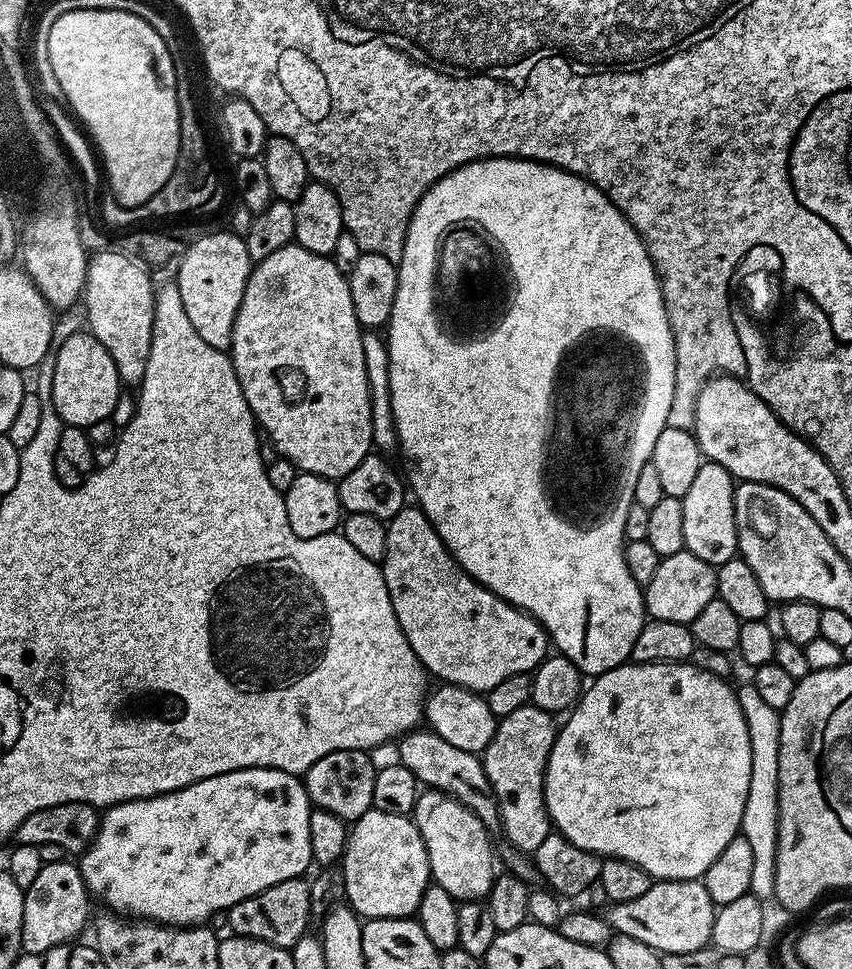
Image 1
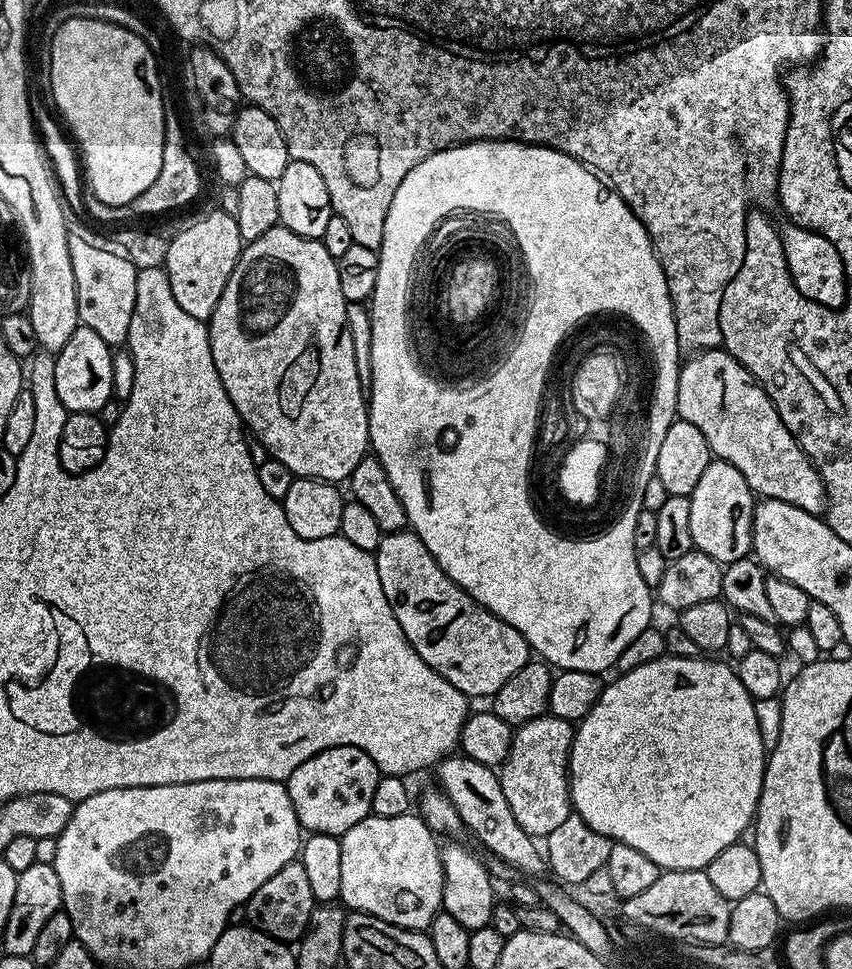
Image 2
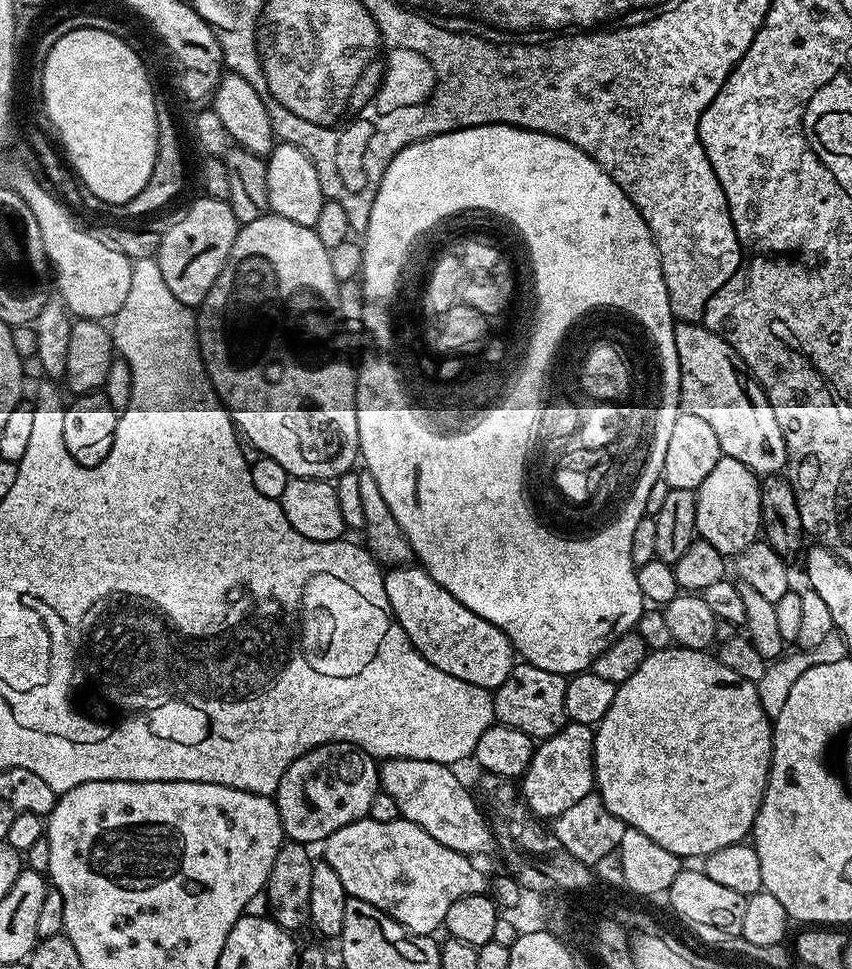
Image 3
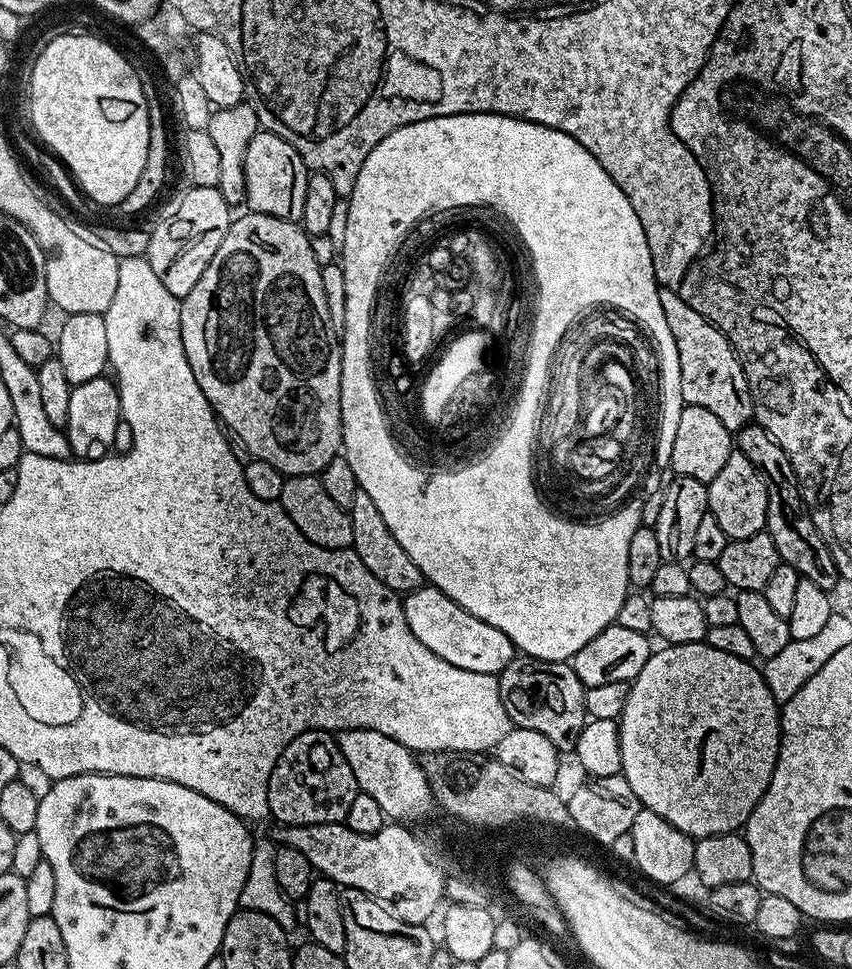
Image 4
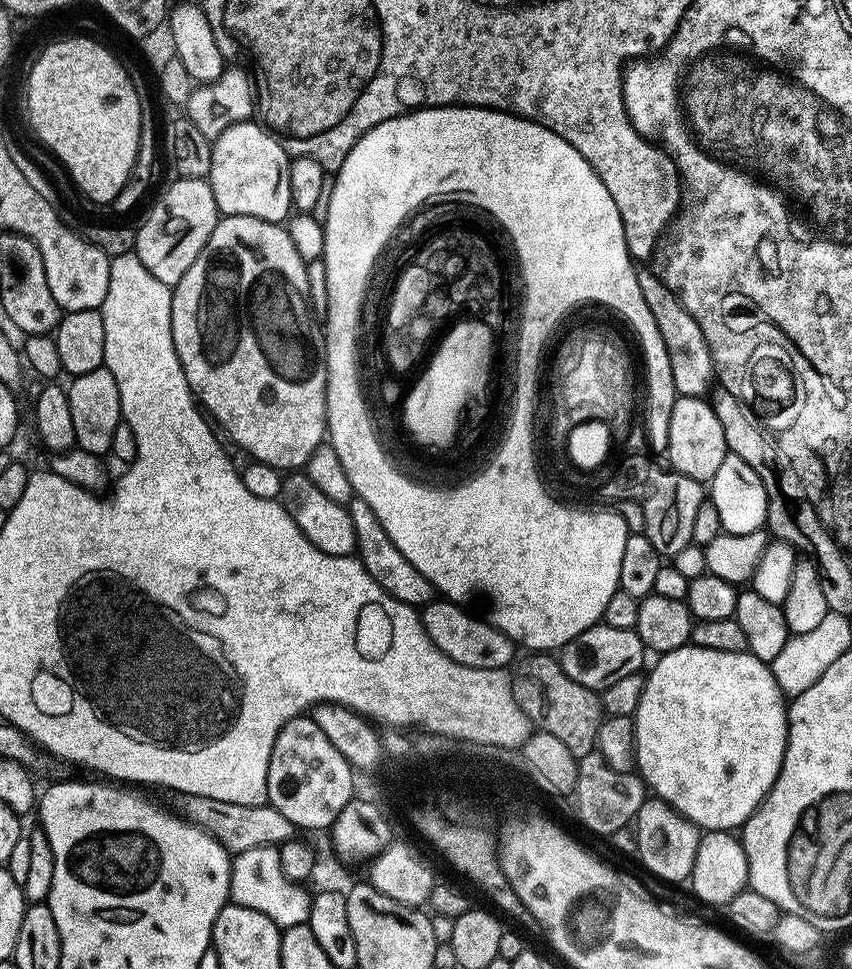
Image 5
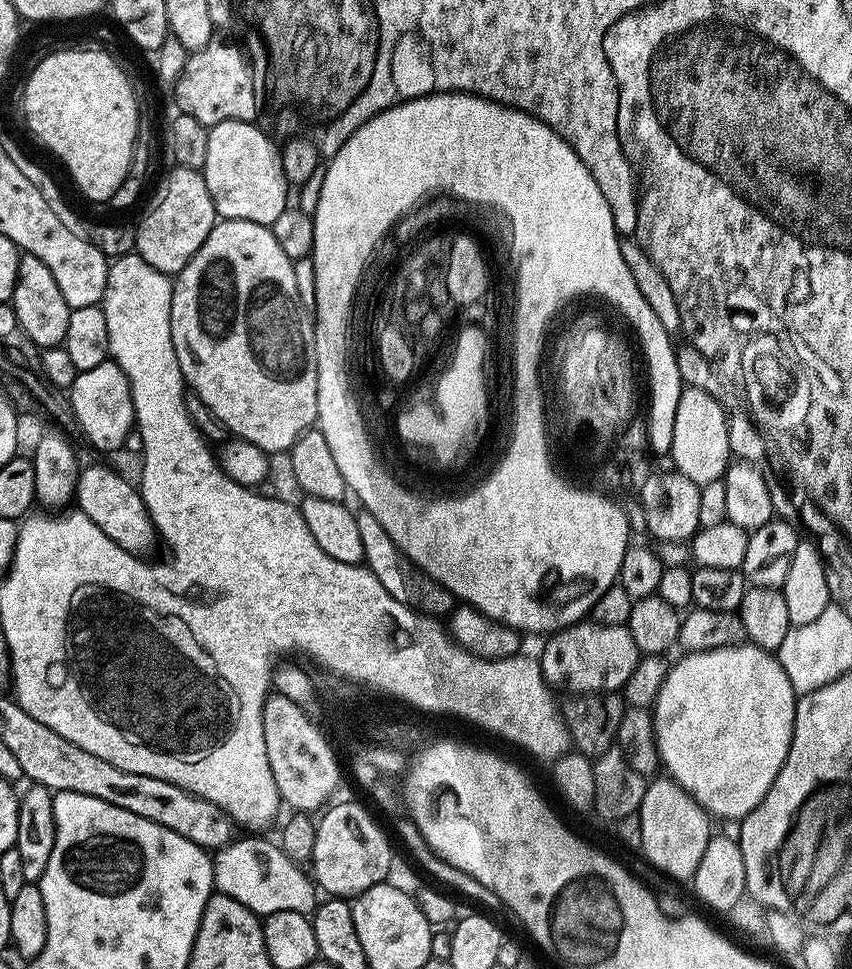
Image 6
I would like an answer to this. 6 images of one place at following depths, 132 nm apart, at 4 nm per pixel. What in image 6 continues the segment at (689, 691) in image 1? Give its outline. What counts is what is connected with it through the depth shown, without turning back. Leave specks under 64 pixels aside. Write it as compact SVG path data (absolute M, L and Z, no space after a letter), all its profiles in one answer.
M751 642L737 644L735 648L719 648L709 652L693 652L681 655L677 664L673 663L668 672L668 678L654 705L654 723L656 726L656 745L660 751L663 767L668 768L667 775L680 784L701 804L713 817L737 816L743 818L753 812L758 802L770 790L774 778L780 772L784 759L792 745L792 727L796 721L796 702L798 694L792 689L786 670L782 670L779 659L771 651L757 648Z

